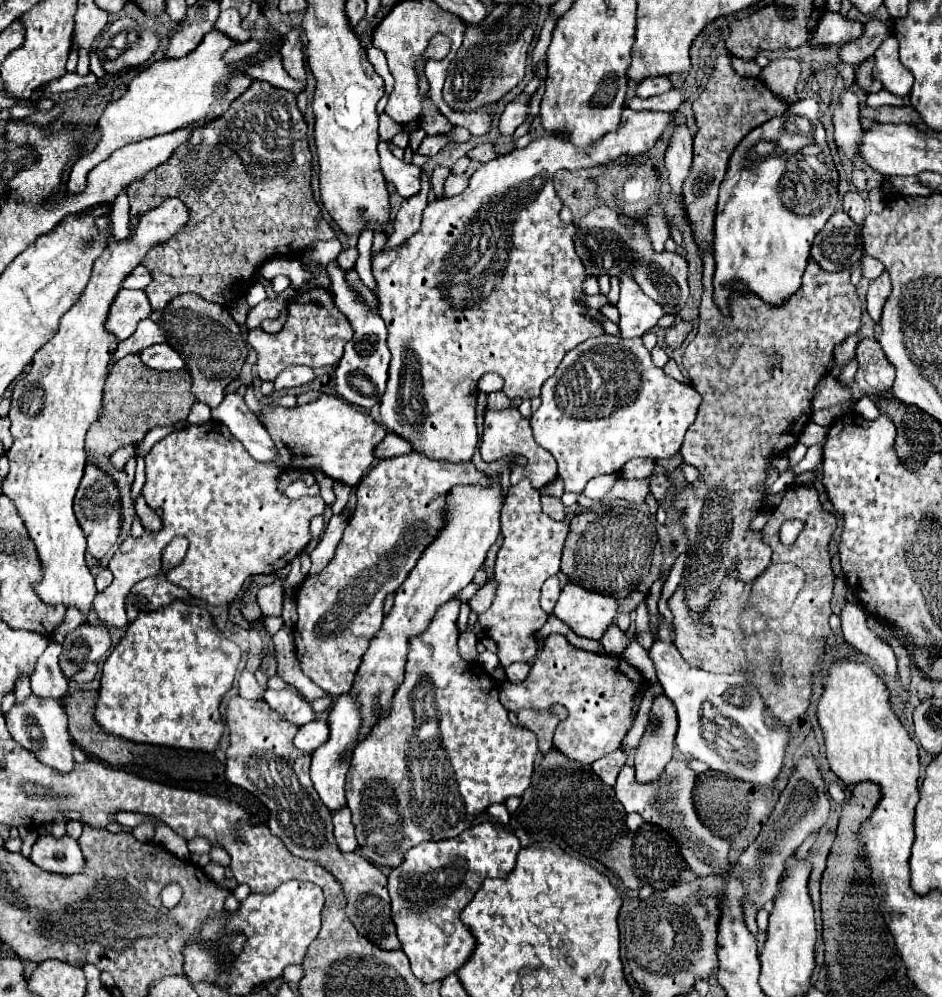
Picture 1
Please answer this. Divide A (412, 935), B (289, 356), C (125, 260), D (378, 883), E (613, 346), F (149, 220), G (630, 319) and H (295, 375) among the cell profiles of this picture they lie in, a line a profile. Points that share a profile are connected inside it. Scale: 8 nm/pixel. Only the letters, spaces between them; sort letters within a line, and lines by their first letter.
A
B
C F
D
E
G
H

